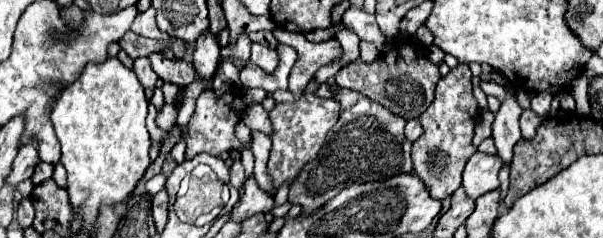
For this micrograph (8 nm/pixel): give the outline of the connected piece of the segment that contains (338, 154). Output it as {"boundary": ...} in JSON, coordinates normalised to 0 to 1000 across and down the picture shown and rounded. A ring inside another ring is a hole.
{"boundary":[[[564,374],[557,416],[567,441],[564,508],[544,559],[544,592],[531,634],[531,660],[498,718],[494,761],[478,811],[478,845],[498,861],[507,895],[527,887],[570,786],[610,761],[640,761],[663,727],[683,727],[680,592],[670,576],[673,508],[667,492],[657,492],[630,433],[614,424],[597,382]]]}

